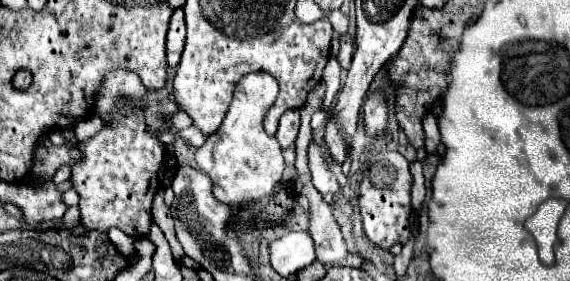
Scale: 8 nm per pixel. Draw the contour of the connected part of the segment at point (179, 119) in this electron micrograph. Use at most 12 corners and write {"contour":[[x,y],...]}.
{"contour":[[185,112],[163,116],[175,124],[177,130],[191,126],[191,118]]}

